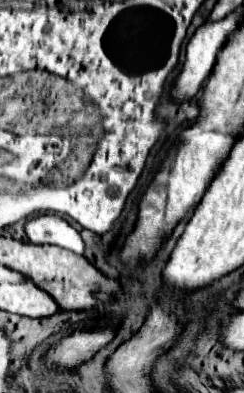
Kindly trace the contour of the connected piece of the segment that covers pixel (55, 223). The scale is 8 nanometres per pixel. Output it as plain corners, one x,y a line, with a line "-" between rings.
38,215
26,223
26,235
32,243
56,245
72,253
84,255
84,241
80,233
58,215

